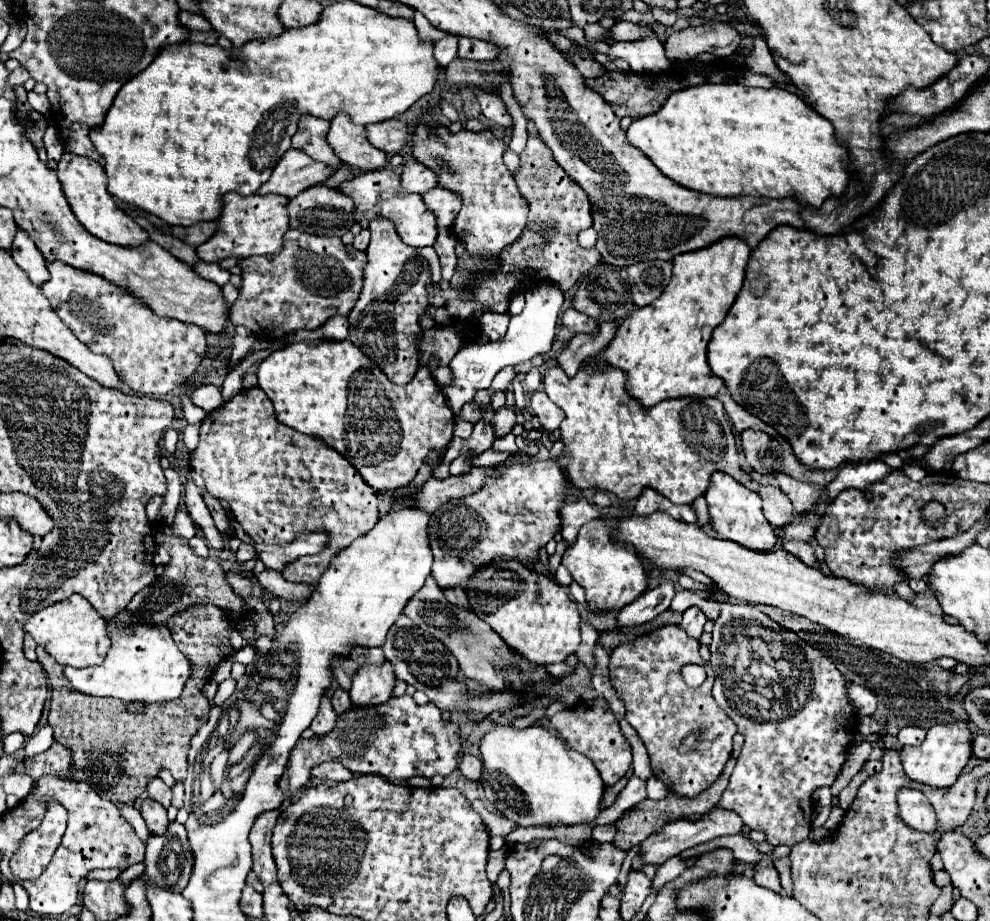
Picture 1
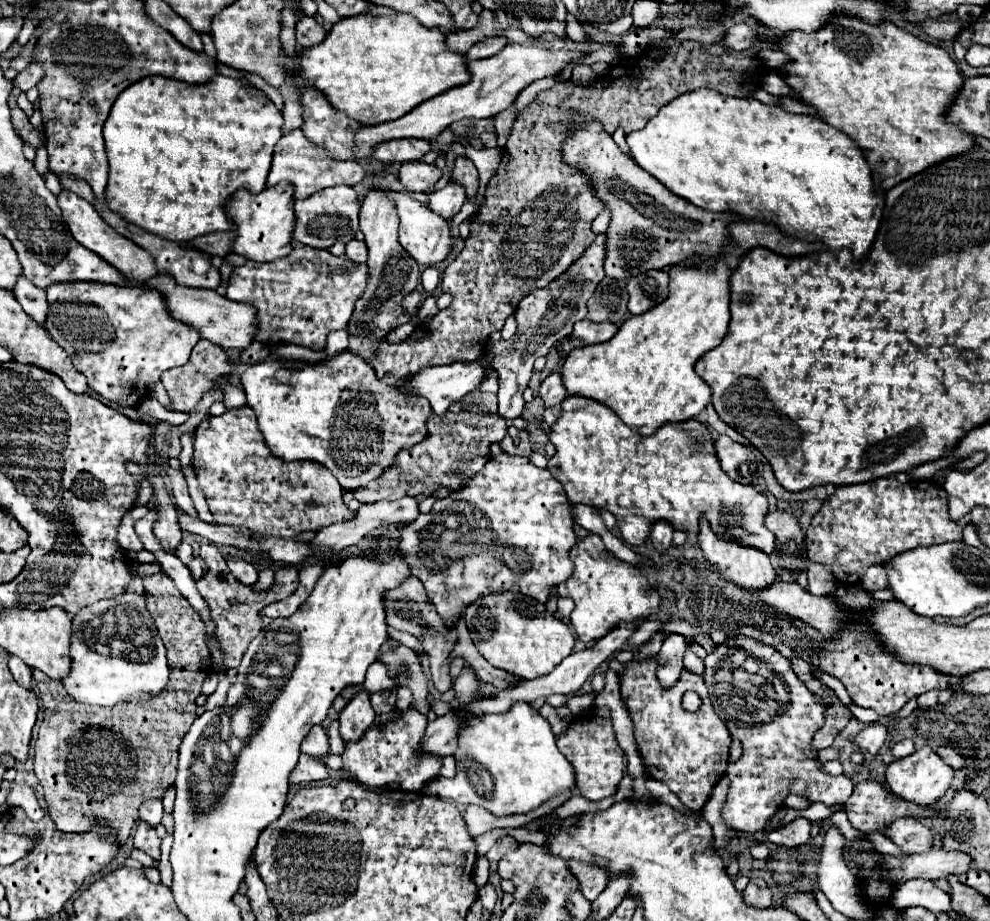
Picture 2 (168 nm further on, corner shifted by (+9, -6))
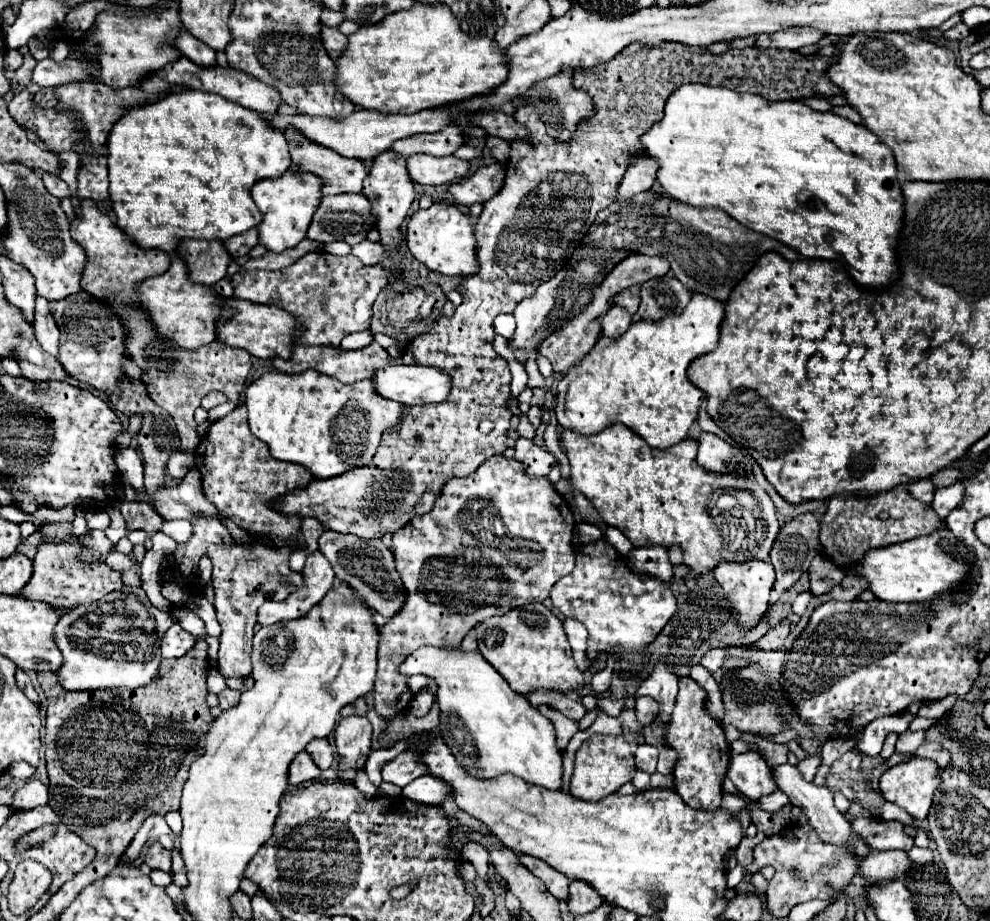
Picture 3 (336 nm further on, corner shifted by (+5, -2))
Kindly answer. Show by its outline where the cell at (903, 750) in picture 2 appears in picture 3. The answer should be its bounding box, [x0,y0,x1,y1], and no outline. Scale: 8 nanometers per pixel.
[896,730,926,754]

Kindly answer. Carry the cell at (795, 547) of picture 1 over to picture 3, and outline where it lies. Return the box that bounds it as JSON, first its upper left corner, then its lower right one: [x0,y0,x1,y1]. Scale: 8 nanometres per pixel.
[556,424,780,576]

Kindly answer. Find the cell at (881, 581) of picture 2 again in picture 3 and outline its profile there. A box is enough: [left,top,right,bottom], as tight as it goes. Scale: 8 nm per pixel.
[822,576,866,602]

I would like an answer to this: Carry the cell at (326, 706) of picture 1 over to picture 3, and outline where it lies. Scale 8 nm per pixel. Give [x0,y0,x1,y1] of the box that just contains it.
[306,738,334,770]

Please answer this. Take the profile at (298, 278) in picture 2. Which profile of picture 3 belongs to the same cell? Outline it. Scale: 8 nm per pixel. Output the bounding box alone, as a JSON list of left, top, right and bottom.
[232,252,390,348]

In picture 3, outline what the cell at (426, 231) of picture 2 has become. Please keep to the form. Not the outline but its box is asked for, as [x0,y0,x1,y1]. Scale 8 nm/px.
[406,204,478,276]

